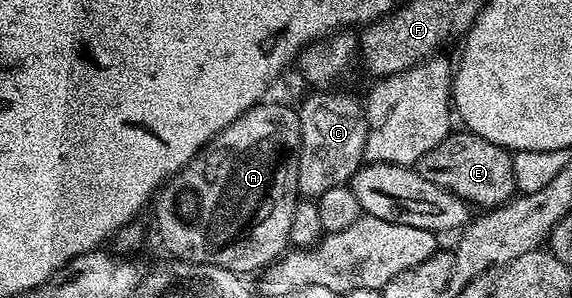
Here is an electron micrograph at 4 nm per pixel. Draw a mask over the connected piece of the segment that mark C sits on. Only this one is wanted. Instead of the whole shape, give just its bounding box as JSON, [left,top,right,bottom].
[297,90,367,198]

